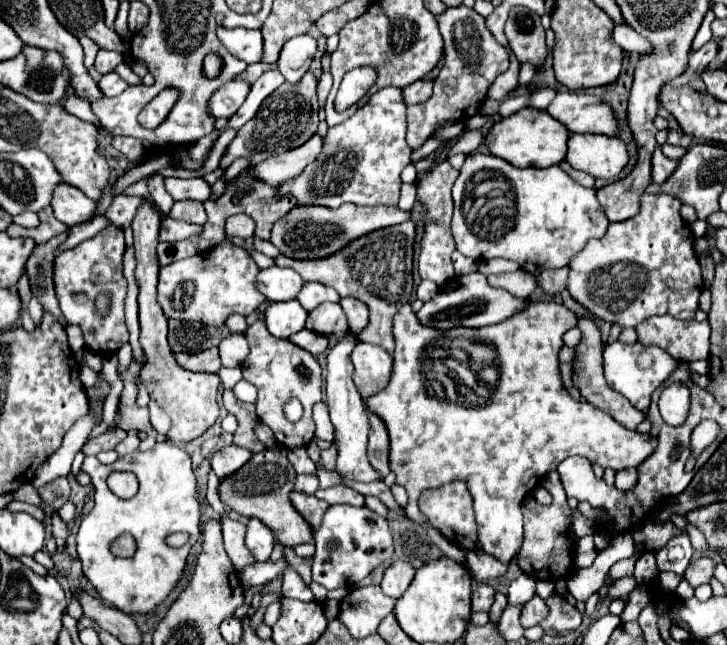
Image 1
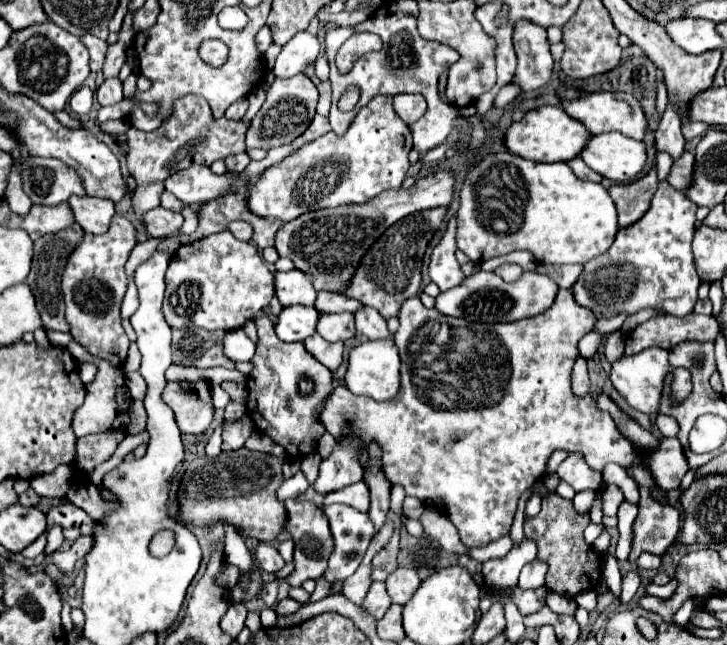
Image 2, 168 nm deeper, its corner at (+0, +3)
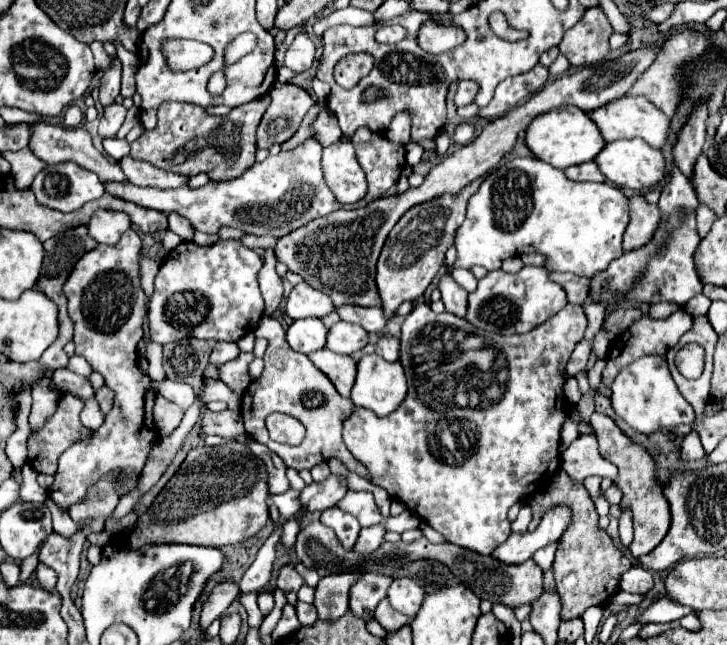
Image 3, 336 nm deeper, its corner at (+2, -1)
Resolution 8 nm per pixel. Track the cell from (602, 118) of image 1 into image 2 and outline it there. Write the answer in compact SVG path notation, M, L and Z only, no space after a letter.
M593 92L593 94L583 94L577 100L563 100L561 108L575 120L583 122L583 126L591 132L591 134L601 134L601 132L611 132L617 130L629 138L635 140L643 140L645 134L645 114L641 110L641 104L625 92Z

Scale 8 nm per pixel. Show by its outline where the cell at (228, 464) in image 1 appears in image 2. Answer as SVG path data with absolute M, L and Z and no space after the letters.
M249 416L227 424L225 430L223 430L223 450L239 450L239 448L243 448L245 440L251 434L253 434L253 428L251 428L251 418Z

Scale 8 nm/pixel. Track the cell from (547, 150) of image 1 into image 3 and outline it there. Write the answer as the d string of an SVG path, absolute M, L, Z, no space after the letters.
M561 106L561 108L553 108L547 114L537 116L529 130L527 130L527 146L529 150L543 162L555 166L555 168L569 168L573 164L583 164L593 160L601 148L605 148L607 140L601 138L601 130L597 128L597 124L593 124L591 116L587 112L583 112L577 106Z

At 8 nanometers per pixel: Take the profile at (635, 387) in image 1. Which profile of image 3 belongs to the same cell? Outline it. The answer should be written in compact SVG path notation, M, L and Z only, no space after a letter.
M643 356L623 368L611 386L611 404L619 418L643 434L657 432L659 428L671 430L679 424L691 424L695 420L693 406L679 394L667 362L661 356Z

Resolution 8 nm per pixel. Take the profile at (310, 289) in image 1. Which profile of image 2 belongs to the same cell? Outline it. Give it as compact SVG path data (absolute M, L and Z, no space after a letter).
M317 292L315 308L319 312L357 312L363 304L345 294L337 292Z

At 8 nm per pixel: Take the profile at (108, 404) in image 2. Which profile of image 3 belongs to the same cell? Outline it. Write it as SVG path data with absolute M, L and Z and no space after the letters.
M91 398L85 402L85 408L81 412L81 422L87 426L87 428L93 428L97 430L105 420L105 414L99 410L99 404Z

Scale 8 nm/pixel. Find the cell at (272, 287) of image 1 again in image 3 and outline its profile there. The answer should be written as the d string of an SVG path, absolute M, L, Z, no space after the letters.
M297 284L287 298L287 314L293 320L299 318L325 318L335 312L333 302L323 292L317 292L309 284Z

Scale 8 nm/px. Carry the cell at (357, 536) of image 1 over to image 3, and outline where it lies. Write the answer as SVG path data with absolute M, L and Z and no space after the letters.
M333 506L333 508L321 512L321 524L329 526L337 534L337 538L341 540L341 544L347 550L351 550L355 546L359 530L361 530L361 526L359 526L359 522L357 522L355 516L351 516L347 512L339 510L337 506Z

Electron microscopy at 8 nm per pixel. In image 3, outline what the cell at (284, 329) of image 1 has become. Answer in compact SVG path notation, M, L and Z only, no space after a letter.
M319 318L295 320L287 330L287 342L295 352L301 354L321 350L327 342L327 328Z

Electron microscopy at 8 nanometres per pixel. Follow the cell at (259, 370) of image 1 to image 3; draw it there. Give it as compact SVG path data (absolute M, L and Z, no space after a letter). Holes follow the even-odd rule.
M263 316L261 324L255 330L255 336L267 338L269 348L263 356L263 360L265 360L263 374L255 382L249 384L249 388L245 390L245 394L241 398L243 400L241 416L243 416L245 432L253 440L265 444L269 450L279 454L281 460L285 462L285 466L289 466L289 468L311 470L317 464L337 458L347 466L349 472L355 472L361 478L369 480L369 474L365 472L365 468L361 468L361 464L357 464L357 460L353 460L353 456L347 452L343 438L341 438L343 422L345 422L345 418L349 418L349 414L353 414L353 408L355 408L351 398L343 398L337 392L337 388L333 388L333 384L329 384L329 378L305 354L293 352L289 348L289 344L285 344L285 328L279 320L275 320L271 316ZM273 412L285 412L285 414L297 418L305 426L307 434L299 446L277 444L269 438L267 428L265 428L265 418Z

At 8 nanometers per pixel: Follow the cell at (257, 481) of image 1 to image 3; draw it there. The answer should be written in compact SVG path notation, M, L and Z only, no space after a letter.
M229 440L215 448L193 448L181 468L159 492L155 502L137 518L127 534L127 546L191 544L221 548L253 538L269 520L267 470L245 444Z

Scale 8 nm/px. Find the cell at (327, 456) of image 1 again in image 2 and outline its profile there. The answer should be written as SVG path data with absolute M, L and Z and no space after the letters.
M311 452L311 454L307 454L303 460L301 460L301 470L305 472L305 476L307 476L307 480L313 484L315 480L317 480L317 476L319 476L319 464L321 464L321 456L319 456L319 452Z

